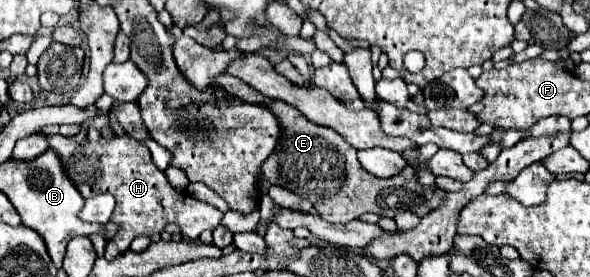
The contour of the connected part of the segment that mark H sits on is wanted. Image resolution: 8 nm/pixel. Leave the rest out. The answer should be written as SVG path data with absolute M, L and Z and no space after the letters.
M49 135L49 147L59 153L69 179L85 199L99 193L111 193L115 197L117 205L111 221L115 221L119 229L105 245L105 259L115 259L119 253L127 251L137 235L151 237L153 233L161 233L169 223L177 223L185 237L197 239L203 231L217 229L223 219L223 213L213 205L187 193L177 193L177 189L169 185L165 173L155 167L149 149L129 135L99 139L97 143L87 141L85 145L77 145L71 137Z

